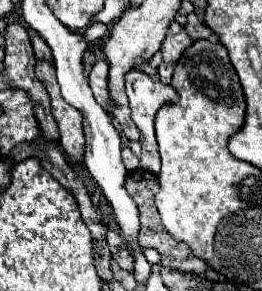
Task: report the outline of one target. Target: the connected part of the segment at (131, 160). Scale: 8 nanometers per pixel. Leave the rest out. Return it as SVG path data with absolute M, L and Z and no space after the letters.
M125 147L122 150L122 160L128 172L137 170L140 168L140 161L137 156L131 151L131 149Z

